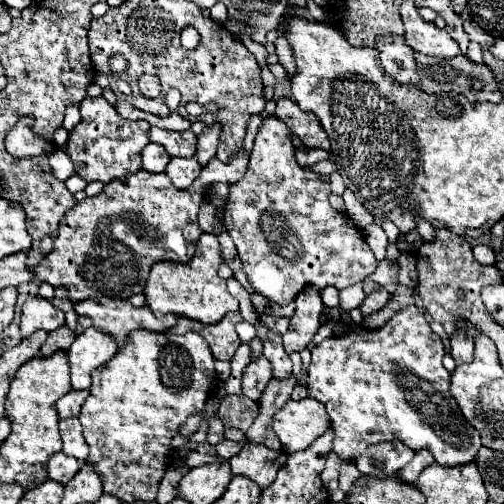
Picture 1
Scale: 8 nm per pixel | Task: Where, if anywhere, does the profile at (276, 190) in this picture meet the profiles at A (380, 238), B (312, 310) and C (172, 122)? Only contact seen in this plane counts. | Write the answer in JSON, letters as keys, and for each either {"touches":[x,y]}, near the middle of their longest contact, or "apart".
{"A":{"touches":[369,246]},"B":{"touches":[304,289]},"C":"apart"}

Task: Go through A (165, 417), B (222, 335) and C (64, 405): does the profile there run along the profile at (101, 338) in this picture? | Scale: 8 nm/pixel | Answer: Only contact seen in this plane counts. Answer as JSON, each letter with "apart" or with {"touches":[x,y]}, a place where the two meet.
{"A":{"touches":[100,366]},"B":"apart","C":{"touches":[80,389]}}

